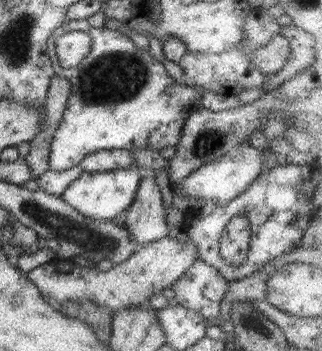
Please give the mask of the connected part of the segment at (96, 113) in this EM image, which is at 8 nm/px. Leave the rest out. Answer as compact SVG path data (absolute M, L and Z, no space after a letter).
M67 20L65 21L59 28L55 29L55 32L53 32L53 36L49 37L49 52L53 51L53 42L57 37L61 37L66 36L66 35L70 35L70 34L74 34L74 33L78 33L78 34L82 34L85 36L85 38L87 38L88 42L91 45L91 49L88 52L88 55L81 61L81 64L79 66L76 66L75 68L63 68L61 65L57 66L57 68L55 68L55 74L62 76L63 78L66 78L67 80L69 80L69 82L72 84L72 88L71 88L71 95L69 96L69 100L67 101L67 108L65 109L65 112L63 113L61 122L59 123L59 126L57 127L57 130L54 132L53 138L50 140L50 155L49 155L49 166L50 166L50 170L53 172L65 172L65 169L69 169L73 166L77 166L80 164L80 162L86 157L89 156L90 153L93 152L99 152L101 150L112 150L112 149L121 149L121 150L127 150L127 151L131 151L133 148L153 148L155 150L160 150L162 148L165 148L167 146L175 146L178 143L178 140L180 139L181 136L181 131L183 128L183 125L185 124L185 119L187 118L187 115L193 111L196 110L198 104L199 104L199 100L201 100L201 96L202 94L205 92L205 88L202 88L203 92L199 92L197 90L195 90L194 87L190 87L189 85L185 85L183 84L183 82L181 81L176 81L175 79L173 79L169 73L167 73L167 70L165 69L165 66L163 65L163 63L161 63L161 61L158 61L157 59L155 59L154 57L151 57L151 55L149 55L148 51L149 49L139 49L139 47L137 47L135 45L135 43L133 43L131 37L129 37L127 34L123 34L122 32L119 32L116 29L109 29L105 26L103 27L92 27L91 25L89 25L89 23L87 23L87 20Z

